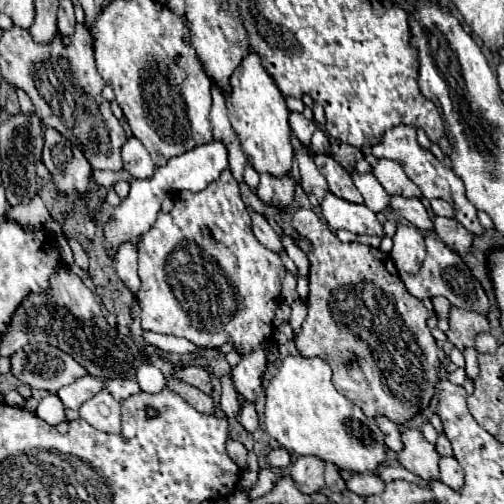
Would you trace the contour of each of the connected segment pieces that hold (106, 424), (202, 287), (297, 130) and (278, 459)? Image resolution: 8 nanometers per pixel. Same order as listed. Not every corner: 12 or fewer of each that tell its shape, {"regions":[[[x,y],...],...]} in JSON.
{"regions":[[[102,390],[80,408],[98,430],[118,432],[120,402]],[[222,172],[138,242],[142,328],[240,354],[286,268]],[[290,114],[290,128],[304,146],[316,130],[316,124],[304,114]],[[284,448],[268,454],[272,468],[290,466],[292,456]]]}

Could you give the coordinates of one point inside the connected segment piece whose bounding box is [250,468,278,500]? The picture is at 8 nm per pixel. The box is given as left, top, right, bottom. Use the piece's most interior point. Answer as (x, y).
(267, 479)

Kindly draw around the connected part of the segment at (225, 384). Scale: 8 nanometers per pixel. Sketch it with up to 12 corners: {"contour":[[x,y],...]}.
{"contour":[[228,374],[220,378],[220,408],[228,418],[240,410],[238,392]]}

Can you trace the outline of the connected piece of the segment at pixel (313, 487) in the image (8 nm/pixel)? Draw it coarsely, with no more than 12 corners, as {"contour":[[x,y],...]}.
{"contour":[[298,456],[292,480],[300,492],[324,490],[318,456]]}

